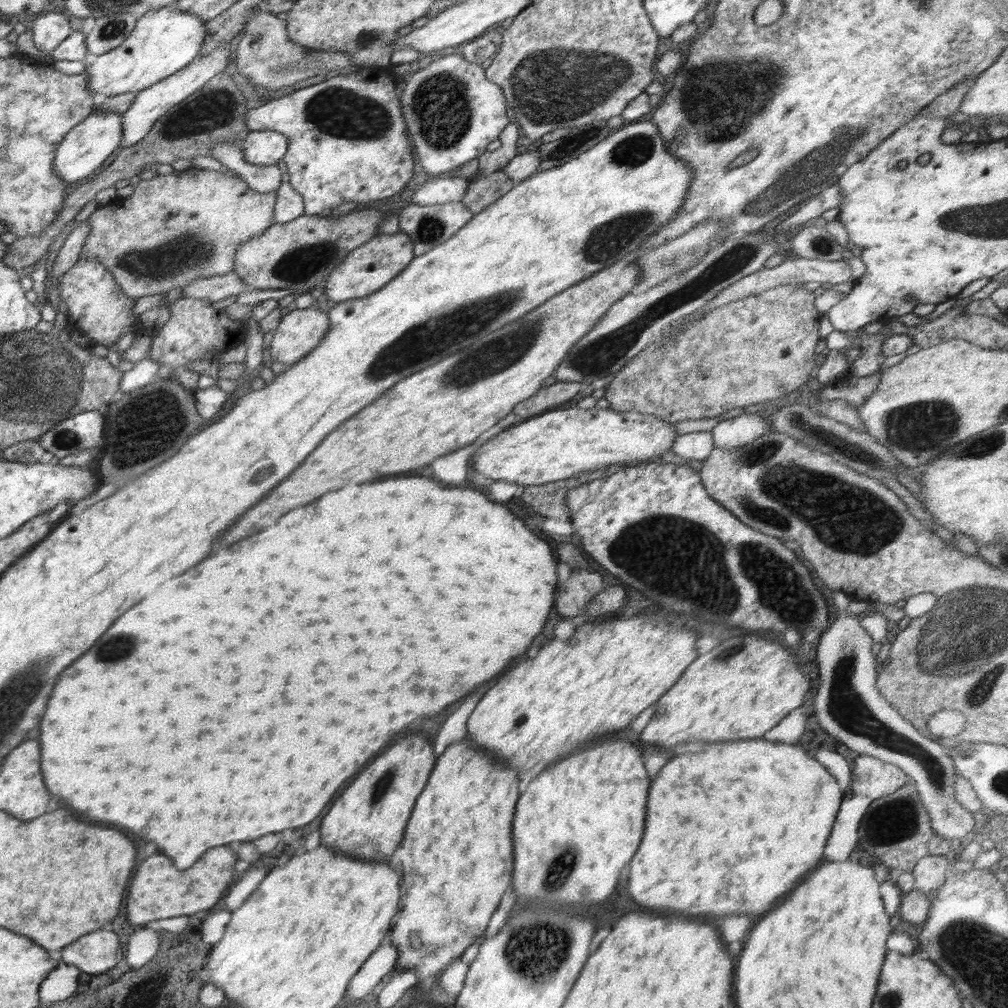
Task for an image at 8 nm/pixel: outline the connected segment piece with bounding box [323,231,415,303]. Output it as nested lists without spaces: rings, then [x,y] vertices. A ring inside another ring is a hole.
[[[402,231],[394,234],[376,235],[365,245],[354,249],[344,260],[332,269],[325,282],[323,299],[344,302],[351,298],[364,298],[386,286],[414,260],[411,238]]]

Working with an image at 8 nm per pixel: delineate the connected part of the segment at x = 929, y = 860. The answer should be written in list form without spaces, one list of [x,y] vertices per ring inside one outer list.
[[[938,855],[921,858],[912,870],[914,890],[932,895],[944,884],[946,868],[950,864],[950,856]]]

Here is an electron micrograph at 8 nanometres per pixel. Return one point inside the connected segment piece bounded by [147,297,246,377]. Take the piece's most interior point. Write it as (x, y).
(195, 328)

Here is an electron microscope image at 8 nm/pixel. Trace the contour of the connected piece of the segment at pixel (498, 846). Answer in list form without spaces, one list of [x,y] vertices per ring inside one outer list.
[[[464,738],[462,742],[460,740],[451,744],[442,754],[437,758],[434,768],[430,773],[430,778],[426,783],[426,786],[422,789],[422,792],[417,796],[415,807],[411,812],[408,824],[405,828],[403,839],[400,841],[398,848],[391,856],[389,865],[401,876],[400,890],[402,890],[402,896],[400,896],[399,906],[402,907],[402,911],[394,919],[394,923],[390,928],[389,937],[390,942],[397,948],[398,958],[396,959],[395,968],[393,971],[401,970],[401,968],[407,968],[408,970],[416,970],[418,973],[416,986],[428,985],[432,980],[440,978],[441,974],[445,971],[447,966],[450,966],[451,962],[458,959],[460,955],[464,954],[464,951],[470,947],[475,947],[482,939],[483,932],[488,928],[490,918],[496,912],[500,900],[506,889],[511,884],[512,871],[514,868],[514,851],[512,840],[512,825],[514,820],[515,808],[517,800],[520,795],[518,790],[519,785],[518,770],[507,766],[505,762],[499,762],[499,758],[493,758],[489,752],[473,746],[469,742],[469,738]]]

